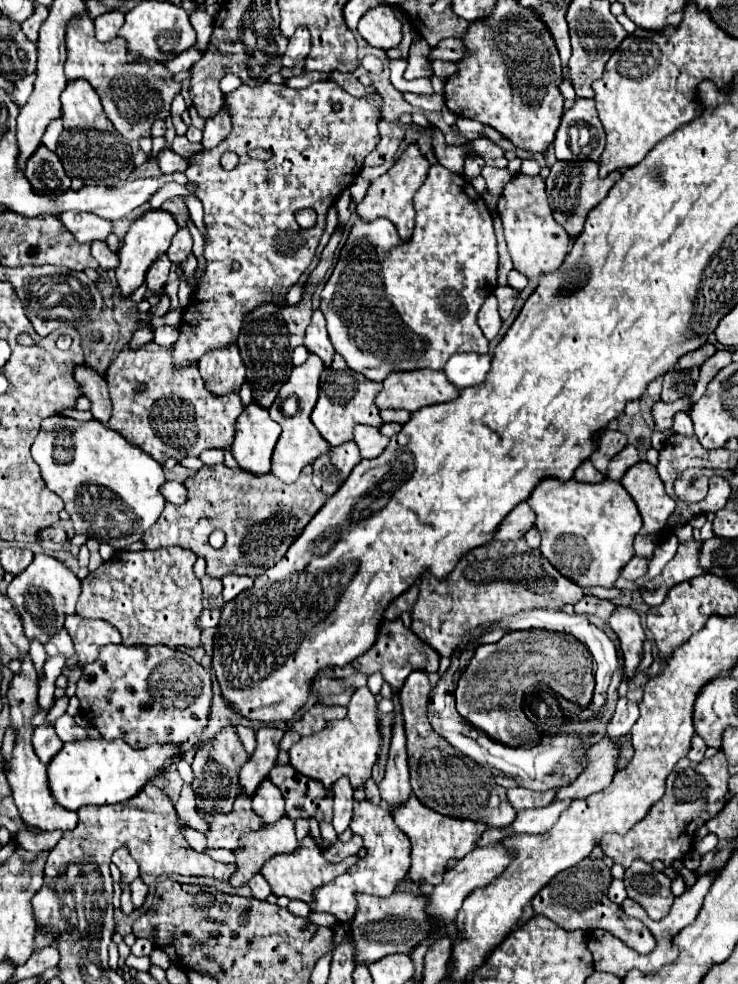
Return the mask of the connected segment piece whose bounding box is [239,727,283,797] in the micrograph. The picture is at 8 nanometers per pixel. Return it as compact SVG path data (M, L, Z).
M261 727L257 731L257 749L253 757L247 759L239 773L239 787L247 797L253 797L257 787L263 779L267 779L269 771L277 765L277 753L279 753L279 741L283 737L281 729Z

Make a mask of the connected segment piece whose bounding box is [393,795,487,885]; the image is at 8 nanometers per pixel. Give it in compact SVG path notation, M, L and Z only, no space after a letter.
M413 795L405 805L393 809L393 819L395 819L395 825L411 839L411 845L413 845L409 879L425 881L431 885L439 885L449 867L449 861L463 859L467 853L471 853L477 847L477 841L481 839L483 831L487 829L485 823L473 823L465 819L439 815L433 809L421 805L421 801L417 801Z

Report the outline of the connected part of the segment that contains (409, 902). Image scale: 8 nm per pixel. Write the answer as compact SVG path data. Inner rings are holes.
M391 893L389 897L361 895L355 919L351 921L357 963L373 963L393 953L409 955L409 949L413 949L413 945L421 945L421 941L429 937L429 929L433 929L425 917L425 901L425 895L413 897L411 893Z

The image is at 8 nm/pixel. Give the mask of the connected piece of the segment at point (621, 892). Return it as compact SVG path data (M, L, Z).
M613 879L613 881L611 881L611 885L609 885L609 893L607 893L607 897L609 897L613 903L621 905L621 903L625 901L625 897L627 897L623 881L619 881L619 879Z

